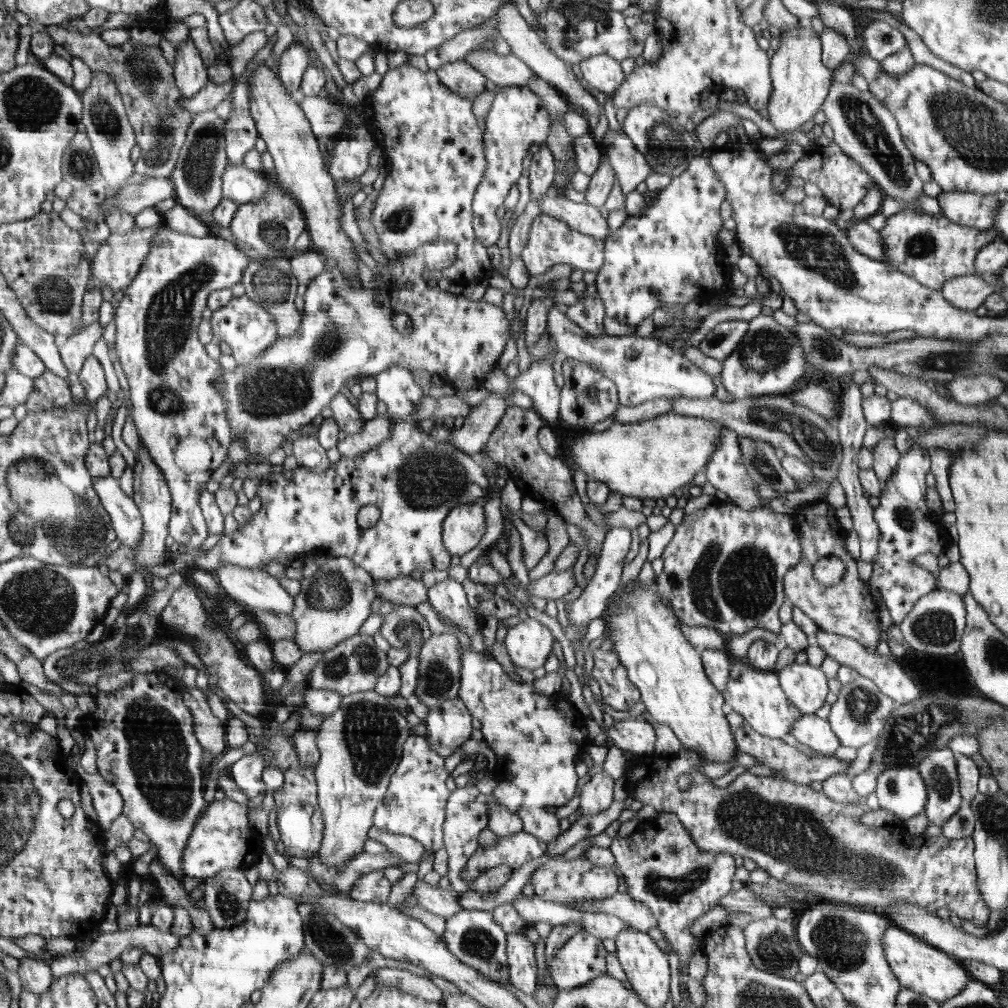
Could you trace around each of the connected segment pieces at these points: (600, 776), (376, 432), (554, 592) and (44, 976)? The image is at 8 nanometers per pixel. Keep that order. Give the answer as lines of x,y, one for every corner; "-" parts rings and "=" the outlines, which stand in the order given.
601,767
593,771
592,778
579,792
581,816
596,816
610,808
614,800
614,779
=
388,414
378,415
377,419
365,421
360,432
346,434
344,440
337,442
337,448
342,457
354,458
386,440
390,435
392,420
=
571,567
564,571
552,571
546,577
531,581
528,584
528,592
534,596
550,599
555,602
572,592
577,586
576,574
=
22,957
19,963
18,976
24,991
34,994
46,992
53,979
50,965
36,957

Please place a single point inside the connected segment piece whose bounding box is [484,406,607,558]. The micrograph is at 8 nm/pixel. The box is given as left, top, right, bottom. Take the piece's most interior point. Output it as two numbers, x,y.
514,443

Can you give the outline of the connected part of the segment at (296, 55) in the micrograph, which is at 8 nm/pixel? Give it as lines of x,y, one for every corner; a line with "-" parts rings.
293,42
282,52
280,56
279,71
277,76
283,81
283,86
291,94
297,92
301,87
303,74
310,63
309,56
301,43

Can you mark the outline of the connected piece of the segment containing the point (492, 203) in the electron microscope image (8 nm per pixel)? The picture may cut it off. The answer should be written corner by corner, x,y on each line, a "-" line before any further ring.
527,86
499,88
494,93
492,108
486,117
484,133
484,152
486,163
485,178
478,184
478,196
474,196
474,227
478,228
476,238
486,247
494,246
500,240
500,222
496,210
504,204
510,188
522,176
522,162
528,156
530,146
542,146
549,137
552,128
549,113
541,105
536,93
532,93

